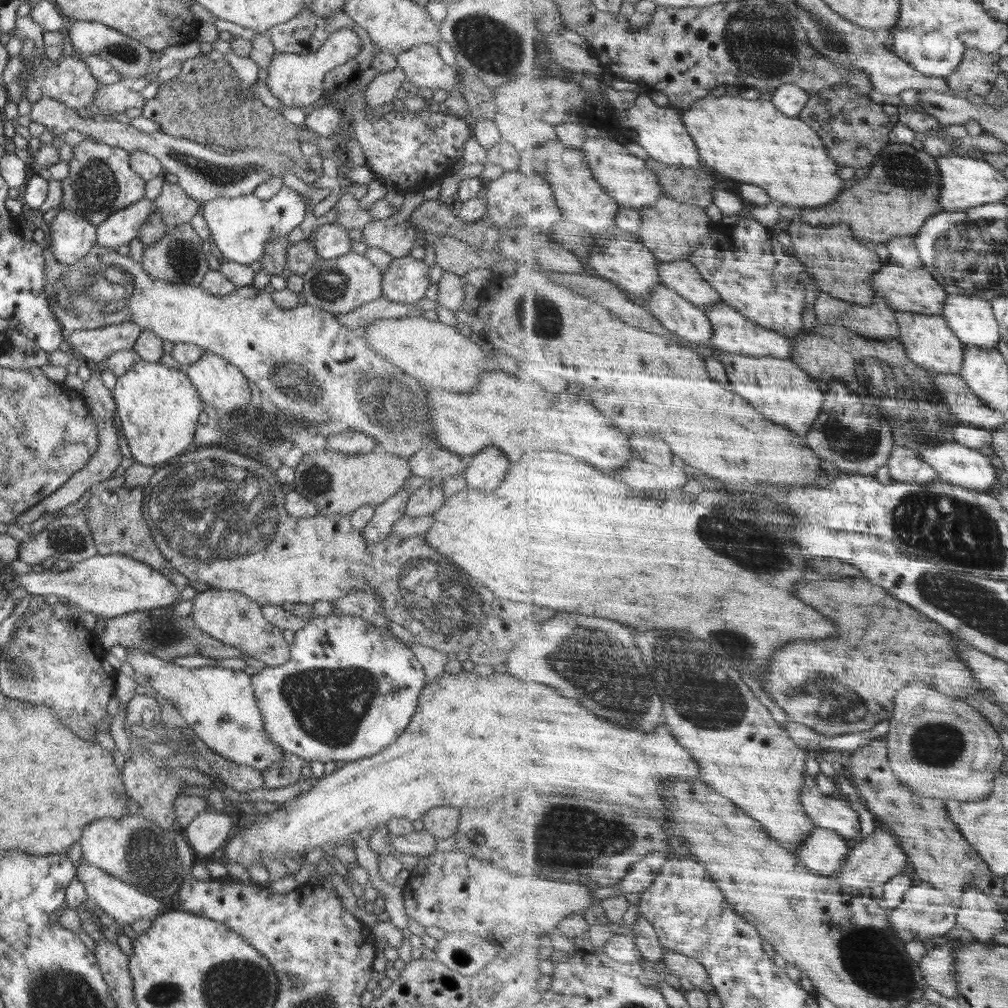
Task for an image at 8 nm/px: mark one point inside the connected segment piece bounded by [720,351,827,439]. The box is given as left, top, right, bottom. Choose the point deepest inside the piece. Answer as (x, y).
(783, 392)

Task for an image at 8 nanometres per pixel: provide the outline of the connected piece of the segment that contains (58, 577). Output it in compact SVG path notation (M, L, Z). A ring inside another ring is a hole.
M121 554L96 555L74 563L67 570L30 571L25 575L15 574L16 586L22 585L28 594L66 598L80 607L83 613L105 616L106 619L152 608L172 609L180 600L181 588L156 569Z

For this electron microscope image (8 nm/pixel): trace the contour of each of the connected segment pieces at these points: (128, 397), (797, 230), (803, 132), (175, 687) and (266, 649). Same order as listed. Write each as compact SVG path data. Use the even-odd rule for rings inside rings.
M140 358L131 370L117 377L112 395L120 430L128 439L133 460L138 463L151 467L165 464L194 444L196 426L205 403L184 372Z
M802 220L792 221L794 224L787 230L792 236L795 256L800 257L808 271L818 279L824 293L856 304L872 304L879 296L874 287L874 276L884 268L882 256L874 252L872 245L863 242L856 236L848 223L812 226ZM872 248L872 250L870 250Z
M710 95L698 102L696 106L682 111L684 122L688 131L702 154L706 167L715 174L724 172L732 178L738 178L742 182L758 184L768 190L768 194L776 200L786 202L785 206L802 206L802 208L818 208L826 206L834 200L838 200L838 194L845 190L846 180L838 175L838 164L834 157L830 156L822 135L818 133L810 123L800 117L786 116L782 114L774 102L761 99L748 100L739 95L724 95L716 97Z
M126 648L126 652L126 662L144 674L152 689L168 699L193 732L220 756L240 766L252 766L262 771L285 754L284 749L278 747L264 729L264 715L258 707L250 674L242 669L214 666L187 668L136 648Z
M211 587L192 598L191 617L194 622L224 646L242 650L247 656L261 660L266 666L278 666L290 660L291 648L283 638L283 630L270 624L262 614L261 606L236 591Z

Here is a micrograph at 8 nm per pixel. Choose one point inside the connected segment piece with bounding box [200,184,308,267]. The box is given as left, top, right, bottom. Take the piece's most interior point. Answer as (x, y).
(240, 227)

